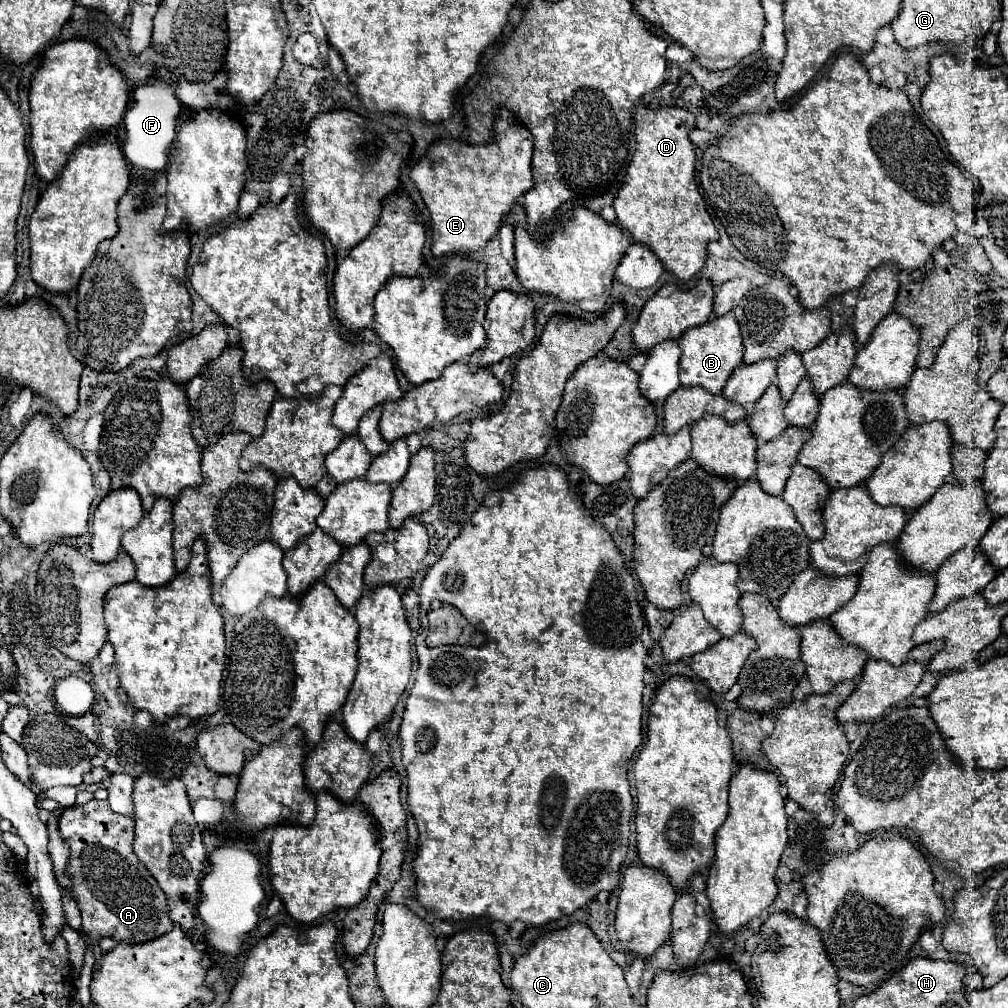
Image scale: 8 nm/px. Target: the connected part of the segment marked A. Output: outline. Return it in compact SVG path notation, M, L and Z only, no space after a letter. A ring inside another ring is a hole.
M92 799L80 807L68 807L60 815L58 829L70 849L66 873L70 873L72 893L82 913L82 927L94 943L110 951L120 941L144 943L172 929L164 891L132 851L132 817L116 815L108 801Z

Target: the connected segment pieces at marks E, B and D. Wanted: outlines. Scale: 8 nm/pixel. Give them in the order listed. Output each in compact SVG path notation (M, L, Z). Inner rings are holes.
M502 109L496 119L494 143L466 145L462 141L444 139L428 149L410 171L410 179L430 211L434 257L468 257L474 251L482 251L498 233L510 209L516 203L524 203L524 195L534 187L532 143L532 135L514 123L510 111Z
M732 313L724 317L716 317L706 325L688 329L682 339L678 339L682 349L680 357L680 385L682 387L702 387L710 393L722 393L732 371L742 363L742 337L740 327Z
M636 107L636 151L628 165L624 185L614 199L614 209L620 225L630 233L630 237L646 245L658 261L672 271L680 281L690 281L698 271L706 267L706 249L710 241L718 241L718 231L706 211L698 185L694 181L696 155L688 139L690 131L696 129L696 117L678 107L662 107L652 111L648 107Z

